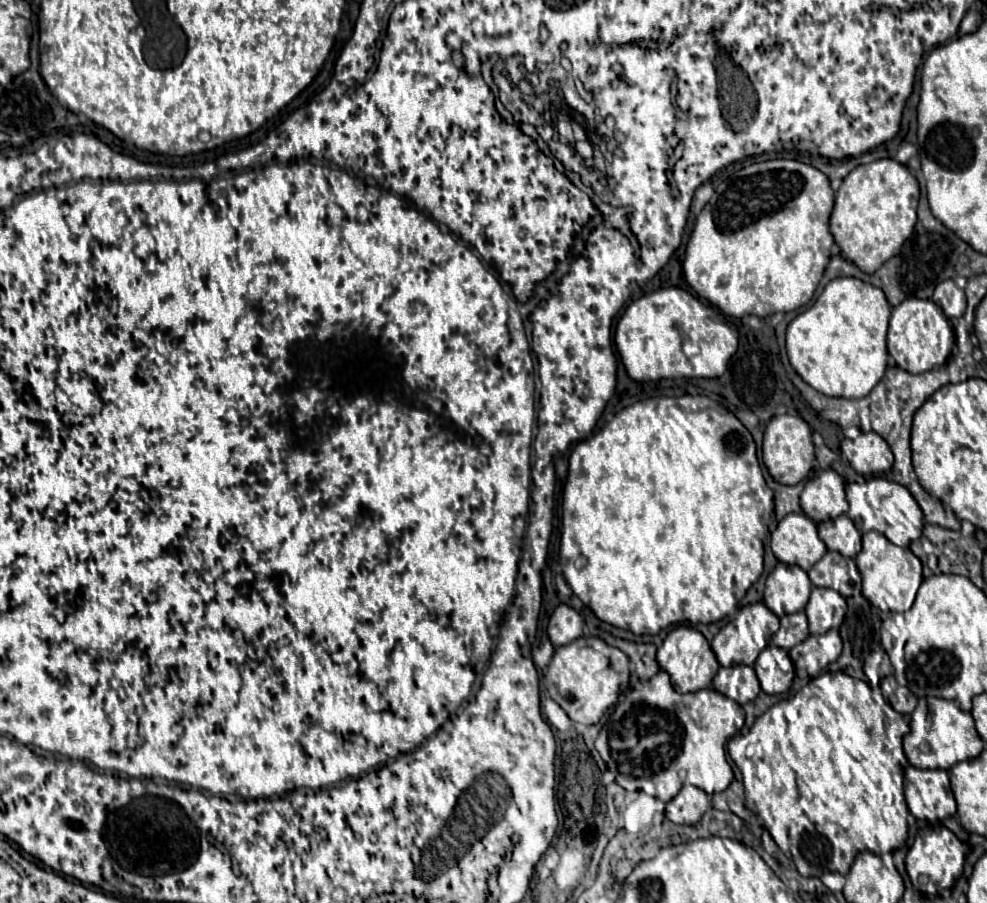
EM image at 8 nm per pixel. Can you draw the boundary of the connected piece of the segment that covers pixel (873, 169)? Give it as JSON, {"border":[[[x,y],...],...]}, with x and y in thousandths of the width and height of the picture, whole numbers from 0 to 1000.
{"border":[[[896,175],[867,184],[847,213],[847,226],[841,241],[841,257],[855,286],[865,290],[873,301],[883,303],[898,288],[908,283],[918,264],[926,257],[930,219],[930,199],[920,193],[914,182]]]}

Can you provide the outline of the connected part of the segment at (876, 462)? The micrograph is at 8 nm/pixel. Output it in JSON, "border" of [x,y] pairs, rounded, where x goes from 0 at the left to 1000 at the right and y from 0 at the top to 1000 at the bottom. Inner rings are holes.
{"border":[[[873,478],[867,487],[853,487],[853,503],[873,527],[892,527],[904,518],[906,505],[896,485],[888,478]]]}

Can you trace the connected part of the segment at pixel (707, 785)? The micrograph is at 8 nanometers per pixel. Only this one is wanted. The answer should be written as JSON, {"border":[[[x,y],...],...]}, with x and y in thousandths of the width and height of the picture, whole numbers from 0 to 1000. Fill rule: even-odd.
{"border":[[[667,744],[650,764],[638,764],[628,773],[604,819],[604,831],[624,859],[624,866],[634,875],[652,875],[671,888],[679,888],[681,879],[691,870],[687,853],[695,853],[697,868],[715,879],[725,879],[736,875],[744,862],[736,844],[736,822],[754,801],[752,783],[744,775],[719,762],[687,769],[677,746]],[[657,813],[669,815],[669,824],[665,824],[663,833],[650,833],[650,815]]]}

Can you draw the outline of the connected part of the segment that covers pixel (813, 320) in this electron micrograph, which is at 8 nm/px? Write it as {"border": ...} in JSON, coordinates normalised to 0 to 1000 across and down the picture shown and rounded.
{"border":[[[847,308],[837,315],[827,334],[809,348],[796,365],[796,388],[802,408],[813,416],[817,425],[827,430],[831,436],[845,441],[875,441],[896,416],[900,388],[898,368],[904,339],[900,337],[896,323],[869,308]]]}

